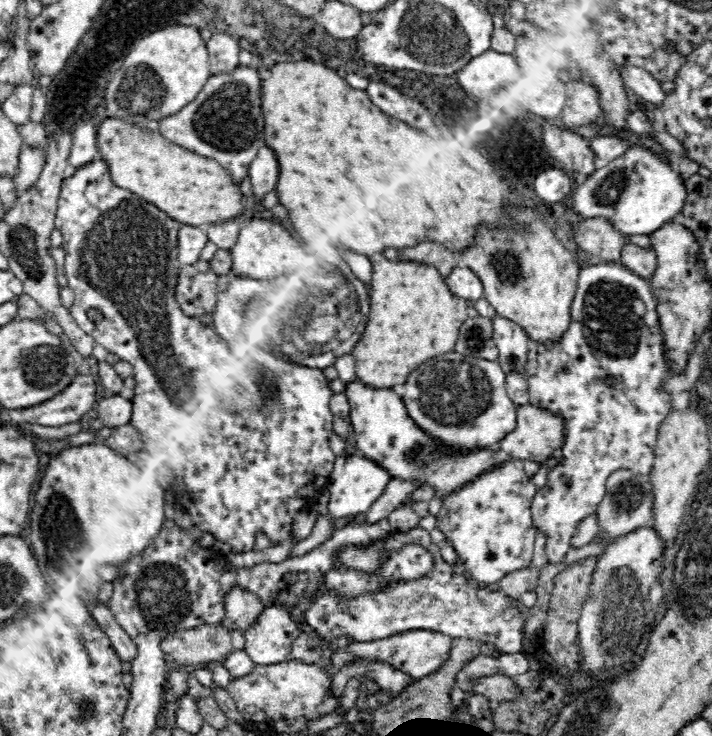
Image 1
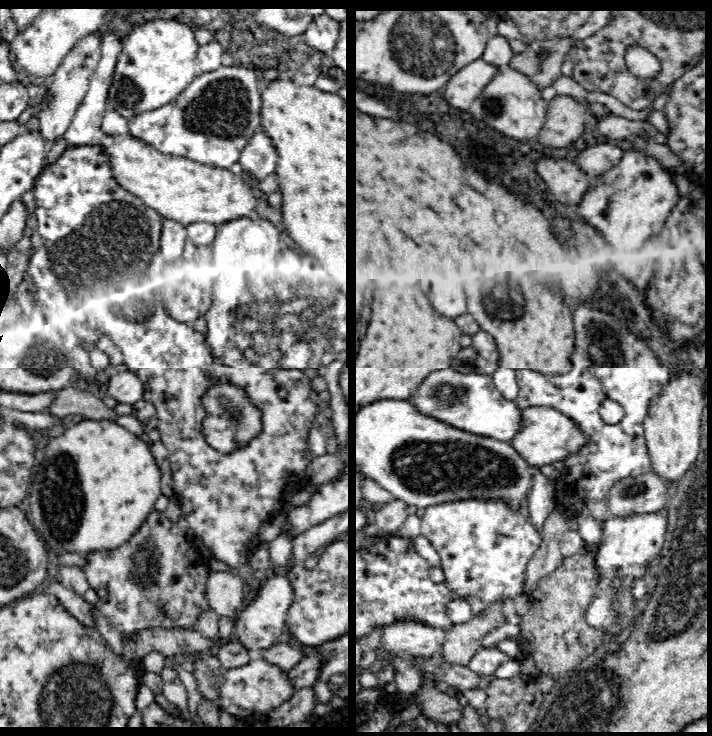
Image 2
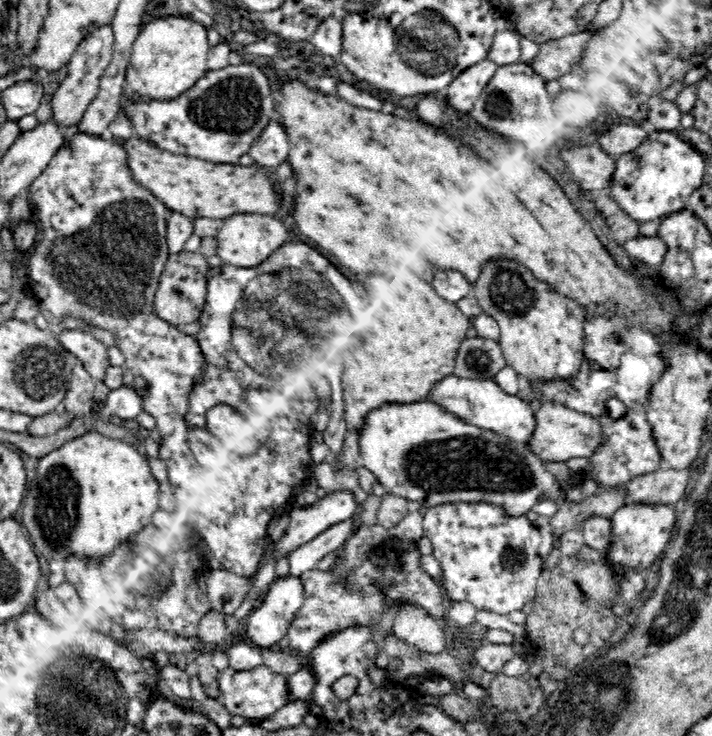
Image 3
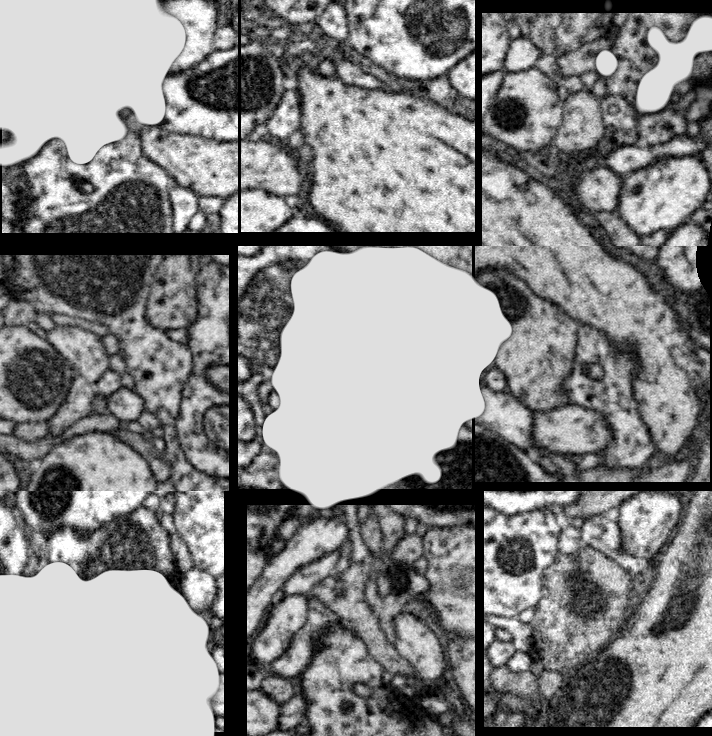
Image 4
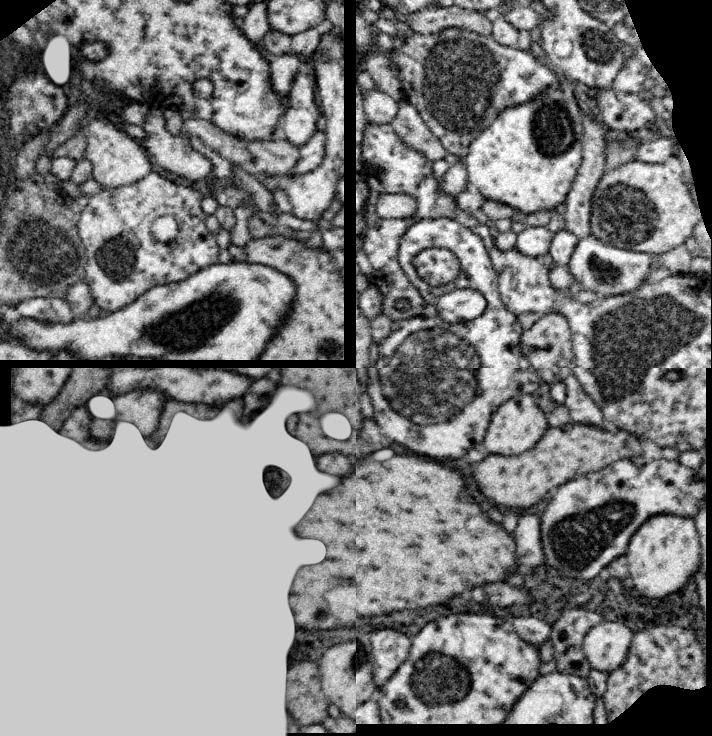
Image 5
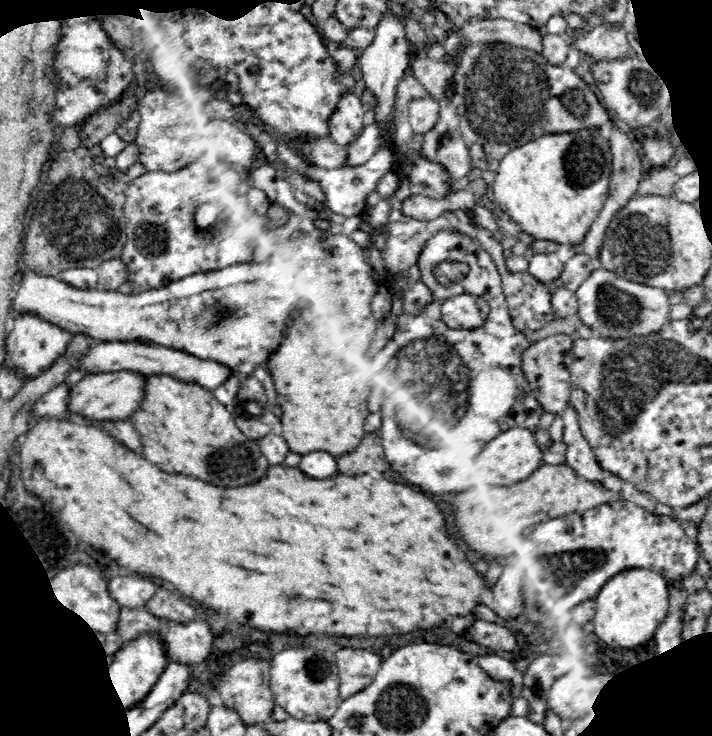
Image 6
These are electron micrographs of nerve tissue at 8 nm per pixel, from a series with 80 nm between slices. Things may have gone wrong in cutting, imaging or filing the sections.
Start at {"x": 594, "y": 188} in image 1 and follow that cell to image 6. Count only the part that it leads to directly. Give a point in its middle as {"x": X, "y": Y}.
{"x": 135, "y": 667}

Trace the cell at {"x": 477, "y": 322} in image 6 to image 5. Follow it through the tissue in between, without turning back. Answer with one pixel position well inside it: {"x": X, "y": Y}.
{"x": 459, "y": 305}

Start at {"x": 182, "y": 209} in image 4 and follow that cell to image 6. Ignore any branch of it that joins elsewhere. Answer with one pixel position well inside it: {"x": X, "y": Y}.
{"x": 581, "y": 460}

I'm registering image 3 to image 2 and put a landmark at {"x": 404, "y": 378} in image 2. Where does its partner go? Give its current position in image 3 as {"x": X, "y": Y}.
{"x": 410, "y": 376}

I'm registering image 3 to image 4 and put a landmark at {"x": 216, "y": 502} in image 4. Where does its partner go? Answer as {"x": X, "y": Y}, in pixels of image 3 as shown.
{"x": 236, "y": 499}

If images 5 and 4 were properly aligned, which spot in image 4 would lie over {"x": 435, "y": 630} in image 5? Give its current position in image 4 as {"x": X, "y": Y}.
{"x": 417, "y": 72}

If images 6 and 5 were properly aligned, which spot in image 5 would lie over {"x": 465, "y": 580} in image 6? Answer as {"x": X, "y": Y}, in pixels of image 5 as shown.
{"x": 483, "y": 542}

